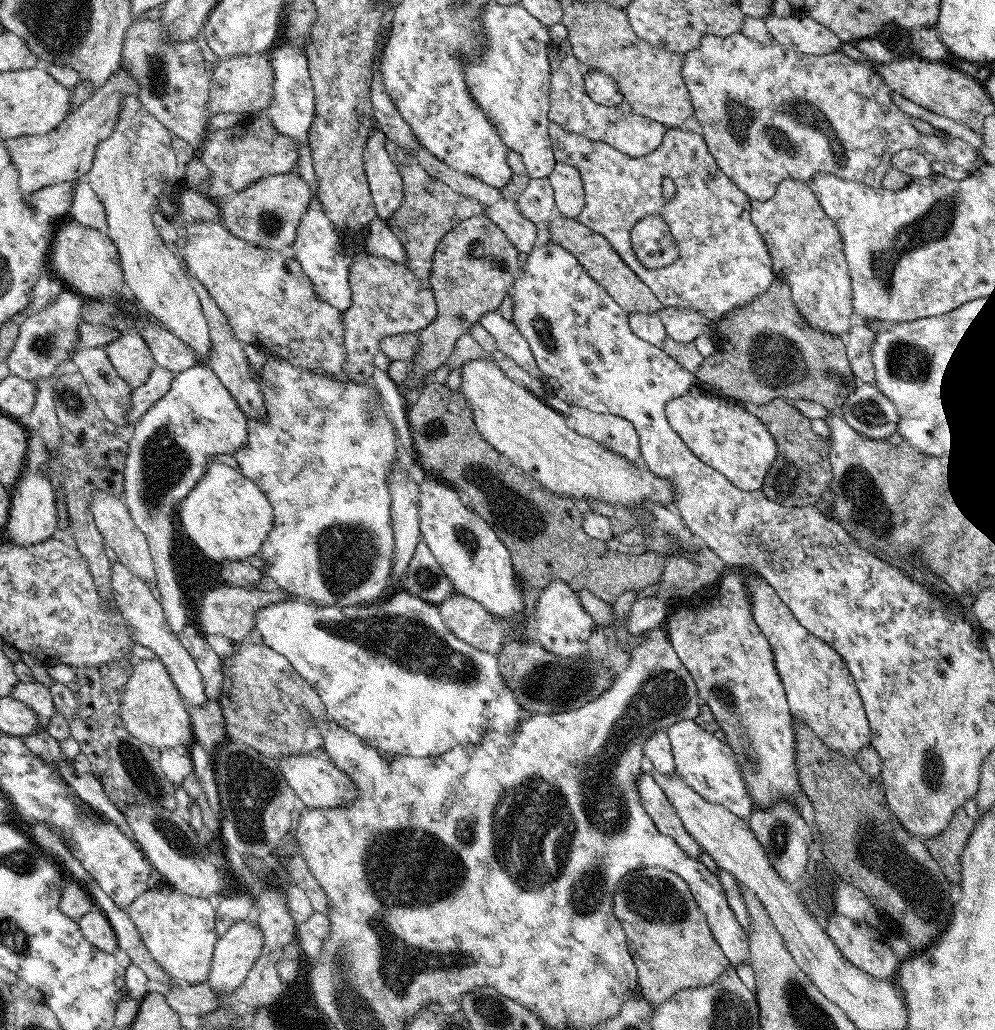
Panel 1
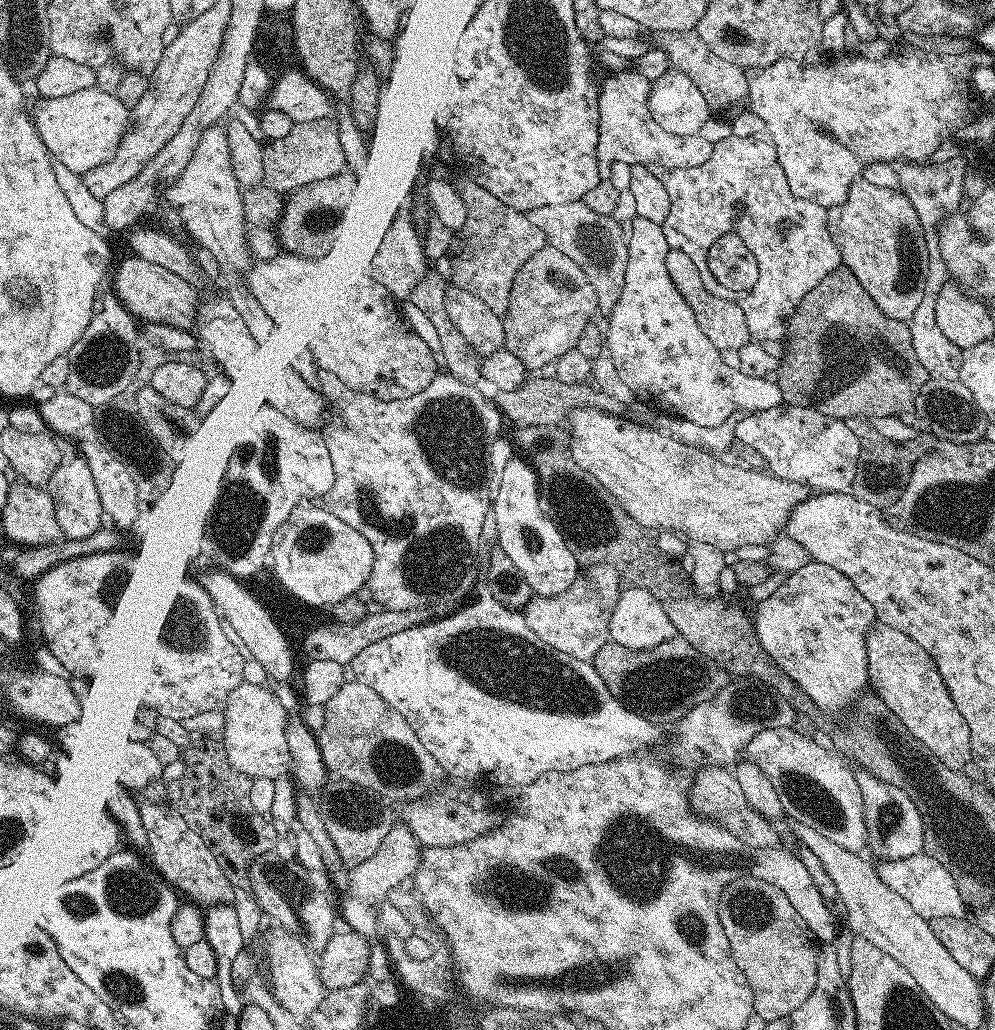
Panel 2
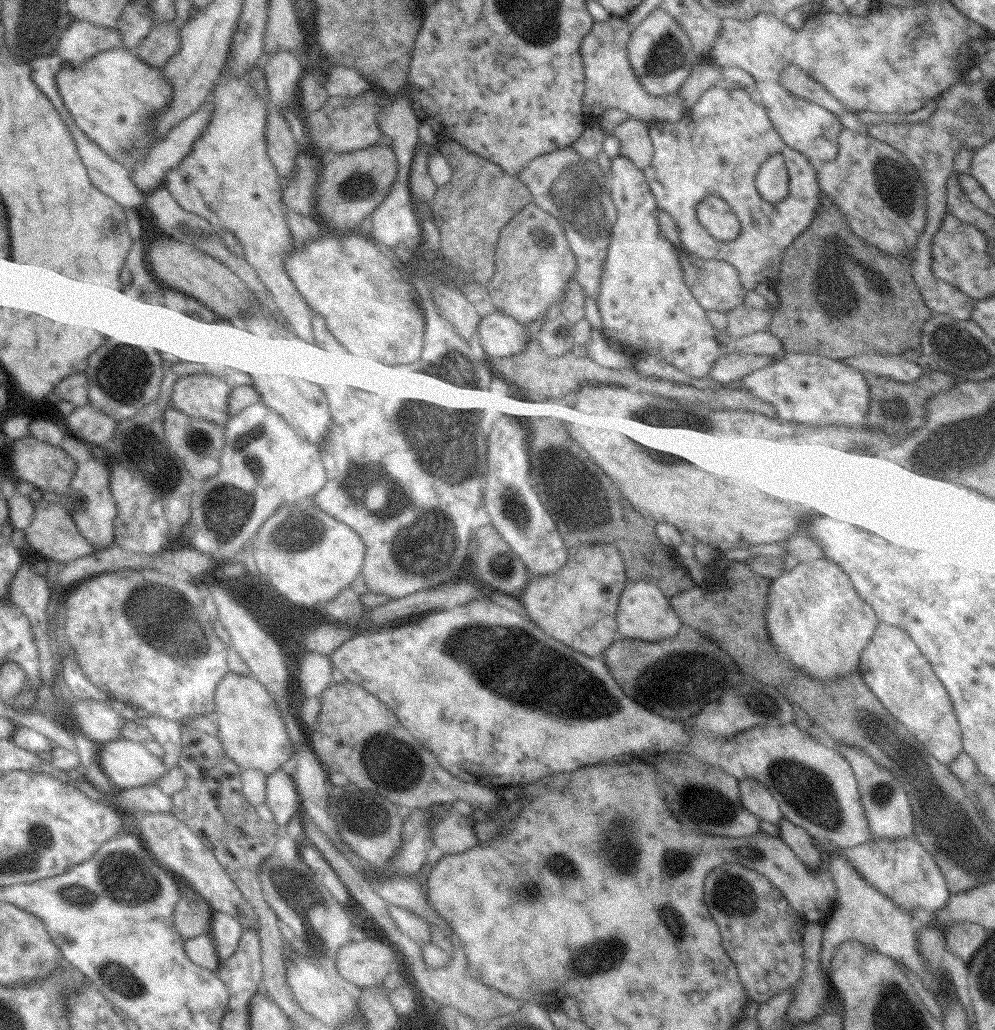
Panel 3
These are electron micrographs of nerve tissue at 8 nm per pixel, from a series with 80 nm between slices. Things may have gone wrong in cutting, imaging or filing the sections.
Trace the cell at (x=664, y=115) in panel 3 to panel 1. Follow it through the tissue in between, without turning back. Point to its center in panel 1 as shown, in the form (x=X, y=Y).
(x=570, y=108)

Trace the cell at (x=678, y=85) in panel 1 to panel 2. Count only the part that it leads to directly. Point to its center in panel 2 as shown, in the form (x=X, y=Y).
(x=725, y=87)

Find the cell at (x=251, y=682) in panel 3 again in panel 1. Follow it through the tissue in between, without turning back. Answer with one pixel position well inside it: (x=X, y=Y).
(x=153, y=710)

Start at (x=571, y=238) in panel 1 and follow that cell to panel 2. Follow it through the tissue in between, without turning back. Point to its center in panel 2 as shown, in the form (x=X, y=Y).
(x=724, y=322)

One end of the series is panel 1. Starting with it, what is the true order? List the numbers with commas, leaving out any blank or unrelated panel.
1, 2, 3

